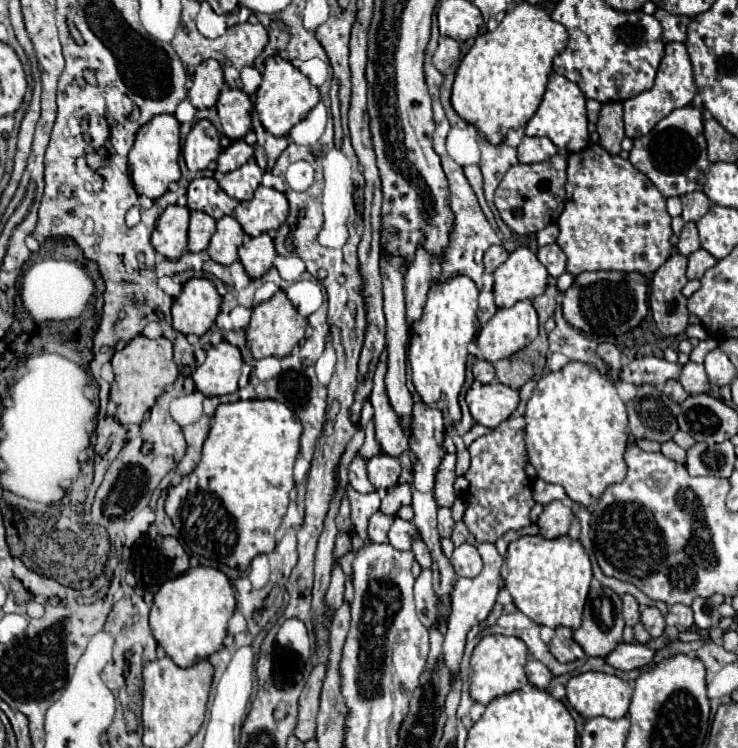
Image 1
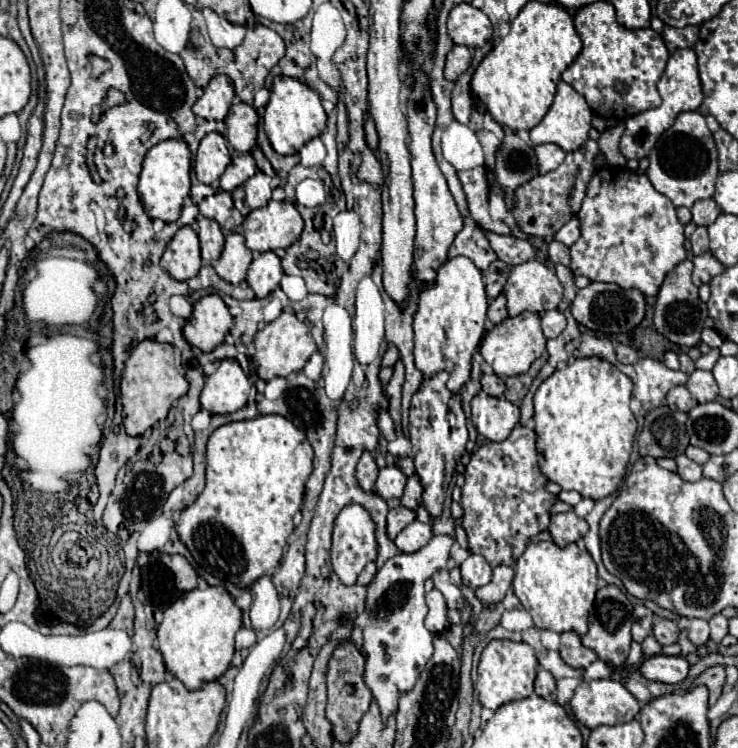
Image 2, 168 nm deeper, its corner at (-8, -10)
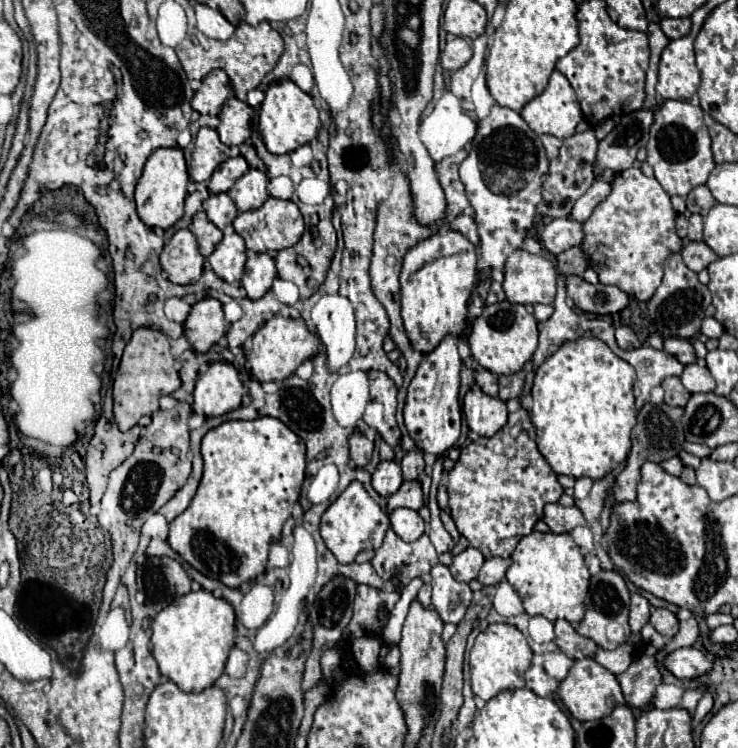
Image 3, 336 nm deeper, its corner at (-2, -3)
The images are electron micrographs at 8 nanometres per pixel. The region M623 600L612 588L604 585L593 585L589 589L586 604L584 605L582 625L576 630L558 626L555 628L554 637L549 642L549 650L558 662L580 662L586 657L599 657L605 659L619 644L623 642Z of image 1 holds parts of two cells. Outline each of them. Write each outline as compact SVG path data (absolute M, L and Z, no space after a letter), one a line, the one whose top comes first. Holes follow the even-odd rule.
M593 585L589 589L586 604L584 605L582 625L573 630L573 637L582 649L585 657L599 657L605 659L619 644L623 642L623 600L612 588L604 585Z
M565 626L555 628L554 637L549 642L549 650L558 662L580 662L584 661L585 653L582 646L574 640L573 630Z

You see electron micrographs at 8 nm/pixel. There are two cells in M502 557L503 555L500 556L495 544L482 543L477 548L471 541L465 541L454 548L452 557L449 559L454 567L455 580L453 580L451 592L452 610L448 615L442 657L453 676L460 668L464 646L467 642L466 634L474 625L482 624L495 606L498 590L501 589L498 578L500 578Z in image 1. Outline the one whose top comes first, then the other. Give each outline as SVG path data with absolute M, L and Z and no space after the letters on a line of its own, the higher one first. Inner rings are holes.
M465 541L460 546L455 547L449 562L454 567L455 575L463 578L474 578L483 569L479 549L471 541Z
M482 543L478 549L483 561L482 572L474 578L463 578L455 575L455 580L453 580L451 592L452 610L448 615L448 626L444 635L442 655L447 668L450 669L453 676L460 668L464 646L467 642L466 634L474 625L482 624L483 620L486 620L488 614L495 606L498 590L501 589L500 584L498 584L498 578L500 578L500 566L502 566L503 555L500 556L495 544Z

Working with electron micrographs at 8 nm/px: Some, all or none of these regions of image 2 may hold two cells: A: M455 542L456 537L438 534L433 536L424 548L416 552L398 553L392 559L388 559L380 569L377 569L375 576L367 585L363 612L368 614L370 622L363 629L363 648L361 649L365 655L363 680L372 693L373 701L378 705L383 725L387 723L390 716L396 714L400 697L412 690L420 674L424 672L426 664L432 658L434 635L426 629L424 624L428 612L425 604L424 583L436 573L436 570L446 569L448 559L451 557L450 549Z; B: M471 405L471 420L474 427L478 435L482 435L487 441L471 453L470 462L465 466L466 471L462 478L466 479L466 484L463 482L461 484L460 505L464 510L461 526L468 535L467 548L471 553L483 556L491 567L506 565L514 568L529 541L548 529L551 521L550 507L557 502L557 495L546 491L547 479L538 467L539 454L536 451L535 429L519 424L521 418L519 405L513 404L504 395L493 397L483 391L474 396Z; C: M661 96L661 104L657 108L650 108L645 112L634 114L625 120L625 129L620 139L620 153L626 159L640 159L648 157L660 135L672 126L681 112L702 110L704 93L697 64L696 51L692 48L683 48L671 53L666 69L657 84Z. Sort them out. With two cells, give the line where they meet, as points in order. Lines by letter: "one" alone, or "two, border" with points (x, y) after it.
A: one
B: two, border (518, 422), (502, 440), (487, 441)
C: one

